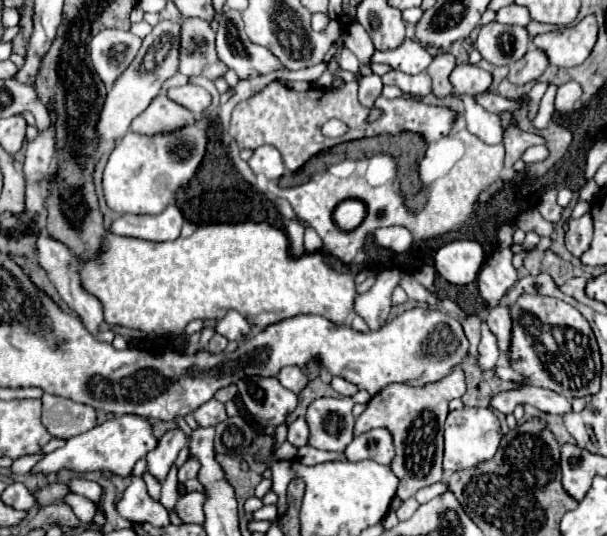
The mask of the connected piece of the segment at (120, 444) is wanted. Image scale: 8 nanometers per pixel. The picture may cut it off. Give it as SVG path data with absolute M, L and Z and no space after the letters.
M122 414L114 416L102 424L96 424L84 434L70 438L62 448L46 454L32 472L60 472L64 468L76 472L92 472L92 470L110 470L120 476L132 474L132 468L138 458L146 456L156 446L156 436L152 432L150 420L136 416L136 414Z

